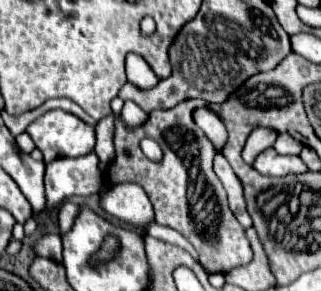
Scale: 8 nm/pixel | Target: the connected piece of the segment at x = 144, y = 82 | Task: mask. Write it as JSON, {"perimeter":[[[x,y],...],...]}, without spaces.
{"perimeter":[[[134,53],[126,57],[126,73],[128,73],[128,81],[140,89],[152,89],[160,81],[160,77],[154,71],[150,71],[150,65],[140,55]]]}

